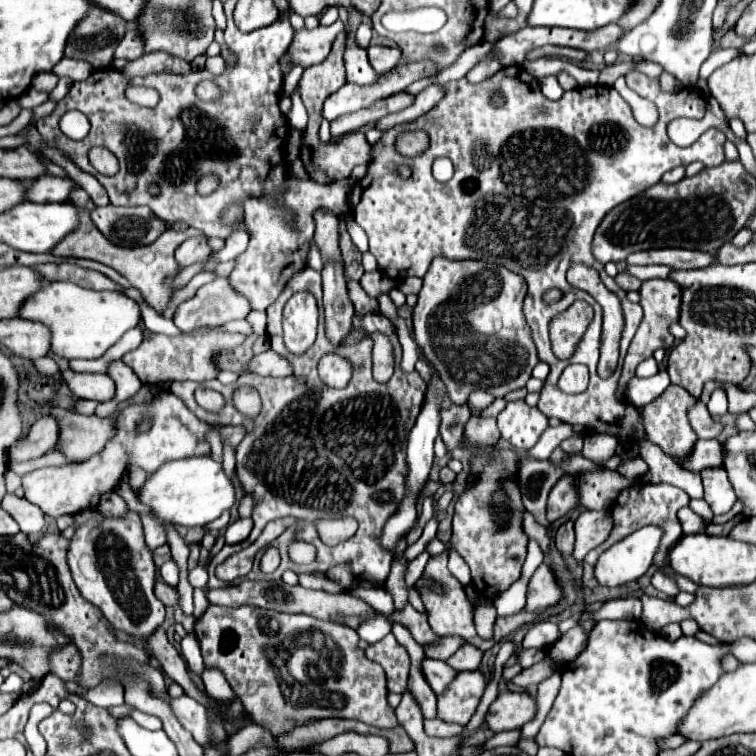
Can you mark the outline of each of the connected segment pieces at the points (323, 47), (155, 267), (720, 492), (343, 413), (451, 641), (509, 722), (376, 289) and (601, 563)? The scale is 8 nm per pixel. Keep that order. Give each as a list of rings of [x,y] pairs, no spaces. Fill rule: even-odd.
[[[336,20],[330,26],[318,26],[310,34],[306,28],[300,32],[294,32],[294,42],[290,44],[288,52],[282,56],[284,74],[290,70],[288,62],[304,68],[320,64],[330,54],[330,48],[340,32],[344,32],[342,20]]]
[[[80,210],[82,214],[82,222],[78,226],[78,230],[74,234],[70,234],[70,238],[64,238],[54,250],[52,254],[54,256],[62,256],[62,258],[88,258],[88,260],[98,260],[110,268],[114,268],[116,272],[120,272],[124,278],[128,278],[128,282],[138,288],[146,302],[158,312],[162,314],[170,300],[172,300],[172,294],[176,292],[176,288],[172,288],[168,284],[170,278],[174,278],[178,272],[180,272],[180,266],[174,258],[174,252],[176,248],[182,244],[184,240],[184,234],[182,232],[176,232],[172,228],[168,228],[156,242],[152,244],[146,244],[146,246],[134,246],[134,248],[122,248],[122,246],[116,246],[112,244],[106,236],[102,236],[102,232],[94,226],[94,222],[90,220],[90,212],[88,210]]]
[[[702,470],[700,472],[704,482],[704,500],[708,502],[714,514],[726,514],[732,504],[736,502],[736,494],[728,482],[726,470]]]
[[[304,268],[294,278],[286,284],[282,294],[276,298],[276,302],[266,310],[268,312],[268,338],[272,344],[272,350],[278,354],[286,356],[286,360],[294,366],[294,374],[288,378],[262,378],[254,372],[244,374],[238,378],[234,386],[222,386],[218,380],[208,380],[200,386],[218,390],[226,398],[226,406],[222,412],[212,414],[202,410],[194,402],[194,388],[198,388],[196,382],[172,382],[170,392],[178,396],[198,418],[202,418],[208,424],[224,424],[224,426],[234,426],[234,424],[244,424],[246,426],[246,438],[240,442],[236,448],[236,474],[244,486],[246,492],[254,494],[254,528],[250,536],[234,546],[224,546],[214,560],[208,566],[208,588],[222,588],[226,582],[218,580],[214,570],[218,564],[222,564],[226,558],[230,558],[234,552],[250,546],[262,532],[262,528],[276,518],[284,516],[296,516],[300,522],[286,530],[276,544],[280,544],[280,556],[282,564],[280,568],[272,574],[266,576],[260,572],[260,554],[254,560],[252,572],[246,576],[248,580],[280,580],[284,570],[294,570],[296,564],[292,564],[286,556],[286,548],[290,540],[302,538],[310,544],[316,546],[318,556],[316,562],[310,566],[298,566],[296,574],[306,574],[306,572],[328,572],[330,566],[344,564],[348,560],[350,570],[354,576],[358,576],[362,582],[370,582],[376,588],[382,588],[389,575],[392,554],[382,548],[380,536],[384,532],[384,526],[390,516],[394,516],[402,500],[406,498],[406,444],[408,444],[408,432],[416,422],[416,416],[420,414],[420,404],[424,402],[426,394],[426,382],[424,378],[414,370],[414,372],[404,372],[400,368],[402,360],[402,346],[398,342],[398,334],[394,324],[374,312],[374,314],[364,314],[364,316],[354,316],[354,330],[360,330],[364,338],[356,344],[338,344],[334,346],[326,336],[326,326],[324,326],[324,314],[320,314],[320,326],[318,326],[318,338],[314,346],[304,356],[294,356],[286,350],[284,338],[280,334],[280,320],[282,320],[282,310],[284,304],[290,300],[290,296],[298,290],[308,290],[316,296],[318,306],[322,308],[322,282],[320,274],[312,268]],[[372,332],[384,332],[392,344],[394,344],[394,358],[396,358],[396,370],[394,376],[386,382],[380,384],[372,378]],[[328,352],[336,352],[354,364],[354,376],[352,382],[342,388],[330,388],[326,386],[320,376],[318,376],[318,360],[320,356]],[[238,386],[252,386],[258,390],[262,398],[262,410],[256,418],[248,418],[240,412],[236,412],[232,404],[234,390]],[[352,516],[358,520],[358,532],[346,540],[340,542],[334,548],[328,548],[326,544],[320,542],[318,532],[314,530],[312,522],[316,518],[344,518]]]
[[[440,638],[438,646],[426,646],[424,652],[426,652],[426,658],[446,662],[446,658],[450,658],[460,646],[462,646],[460,638]]]
[[[500,692],[488,708],[486,722],[494,732],[516,730],[534,720],[536,712],[536,696],[528,692]]]
[[[374,272],[374,274],[364,274],[362,276],[362,280],[360,280],[360,284],[362,284],[362,288],[372,296],[372,298],[376,298],[380,292],[390,292],[394,286],[392,286],[392,280],[388,278],[388,276],[384,276],[384,274],[378,274],[378,272]]]
[[[644,526],[632,532],[626,540],[606,550],[594,568],[594,574],[602,586],[614,588],[628,584],[646,574],[658,552],[664,530],[660,526]]]

